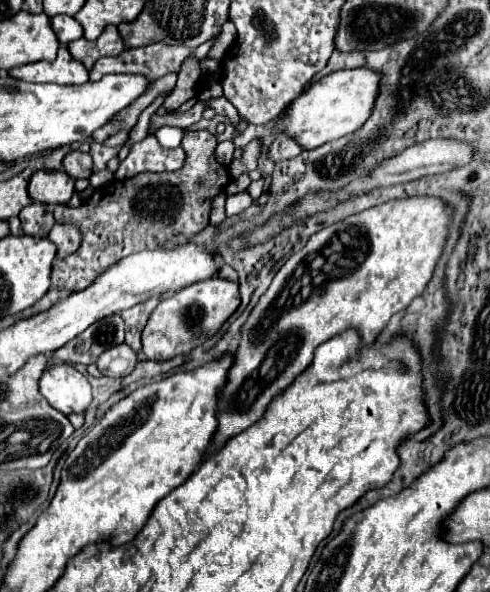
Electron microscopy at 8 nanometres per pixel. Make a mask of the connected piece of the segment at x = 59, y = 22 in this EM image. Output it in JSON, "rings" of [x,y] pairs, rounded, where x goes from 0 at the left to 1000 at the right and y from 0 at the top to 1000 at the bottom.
{"rings":[[[110,27],[106,47],[110,47],[122,74],[139,74],[167,61],[167,44],[147,27]]]}

